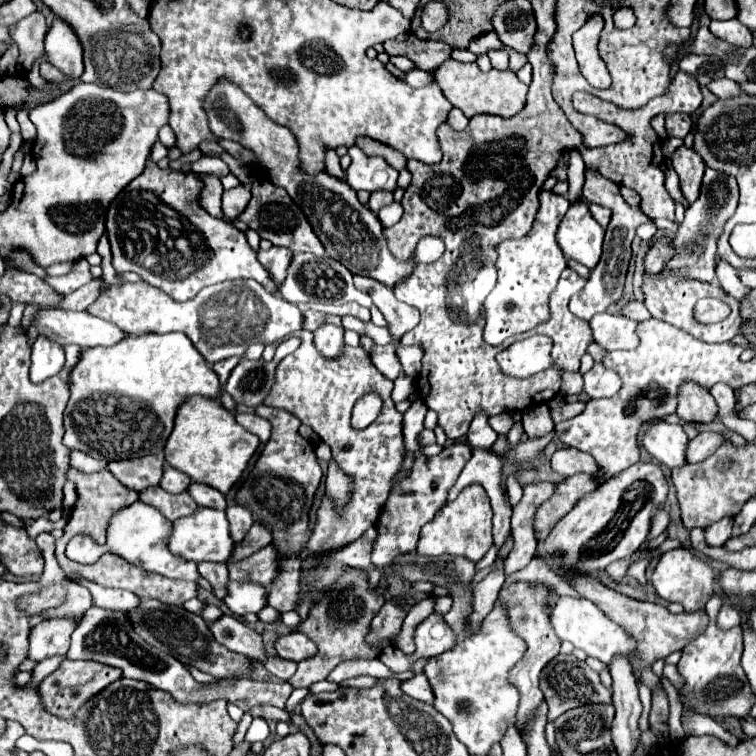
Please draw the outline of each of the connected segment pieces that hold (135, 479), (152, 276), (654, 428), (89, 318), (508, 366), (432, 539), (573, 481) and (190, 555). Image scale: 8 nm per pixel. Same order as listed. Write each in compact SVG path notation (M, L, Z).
M150 454L142 458L130 460L116 460L108 462L106 470L112 472L126 488L144 490L146 486L156 486L162 478L164 468L164 454Z
M148 162L146 170L114 198L106 214L106 234L116 272L136 272L178 302L192 300L204 286L238 278L252 278L276 294L280 284L258 262L244 232L224 220L210 218L198 206L198 190L202 184L194 174L160 170Z
M664 420L650 422L642 436L642 446L650 452L650 456L666 464L668 468L684 464L686 442L688 436L684 434L682 426L668 424Z
M42 308L36 312L34 326L48 330L50 334L38 334L62 346L76 344L82 348L92 346L112 346L120 342L126 334L118 330L114 324L96 318L88 312L70 312L62 308Z
M534 335L532 338L514 342L510 348L498 354L498 364L508 376L526 378L552 366L550 338Z
M478 484L466 486L458 498L438 510L438 514L422 528L418 540L418 554L438 556L438 554L460 554L478 562L492 546L492 508L486 490Z
M576 474L576 476L564 478L562 482L556 482L554 486L556 486L554 494L546 502L542 502L534 514L534 536L538 542L548 538L556 522L562 516L566 516L570 508L574 508L584 494L596 490L598 484L594 482L594 478L586 474Z
M196 508L192 514L172 522L172 532L168 536L168 548L174 556L180 556L190 562L226 562L234 548L234 542L228 534L228 520L224 510L214 508Z

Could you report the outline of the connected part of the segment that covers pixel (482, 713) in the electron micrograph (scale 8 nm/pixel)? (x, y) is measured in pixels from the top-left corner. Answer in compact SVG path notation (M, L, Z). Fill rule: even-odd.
M496 600L494 610L484 618L482 628L476 636L466 638L456 648L440 656L434 656L426 664L424 674L428 676L430 686L434 690L434 698L436 698L434 708L450 720L456 738L468 748L470 754L486 754L494 742L500 742L506 728L514 724L514 714L518 708L518 690L514 690L514 686L510 686L506 678L508 678L508 670L522 658L524 650L526 644L510 630L506 622L506 608L502 606L500 600Z

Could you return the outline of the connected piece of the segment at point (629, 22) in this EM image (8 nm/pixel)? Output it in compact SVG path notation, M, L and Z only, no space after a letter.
M622 6L613 15L614 24L619 29L630 29L636 23L636 16L630 7Z

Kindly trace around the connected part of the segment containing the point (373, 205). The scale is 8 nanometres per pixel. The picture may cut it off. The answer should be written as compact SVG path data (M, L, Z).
M378 190L378 192L374 192L374 194L370 194L370 202L368 202L368 208L376 214L382 206L388 206L390 202L394 202L394 198L392 198L392 194L386 194L384 190Z

